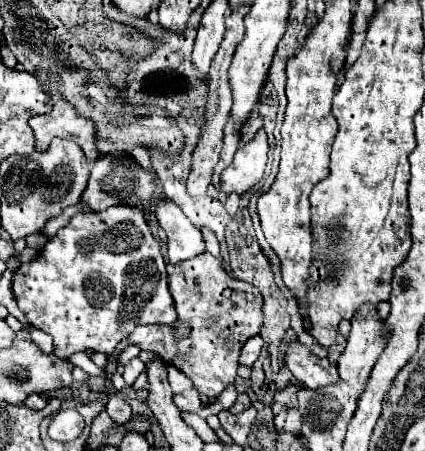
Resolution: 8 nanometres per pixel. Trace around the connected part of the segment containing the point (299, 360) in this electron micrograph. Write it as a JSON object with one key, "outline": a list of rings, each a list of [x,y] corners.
{"outline":[[[301,342],[287,344],[283,364],[307,388],[321,388],[321,386],[327,386],[327,384],[335,384],[339,380],[337,366],[333,366],[327,358],[317,358]]]}

